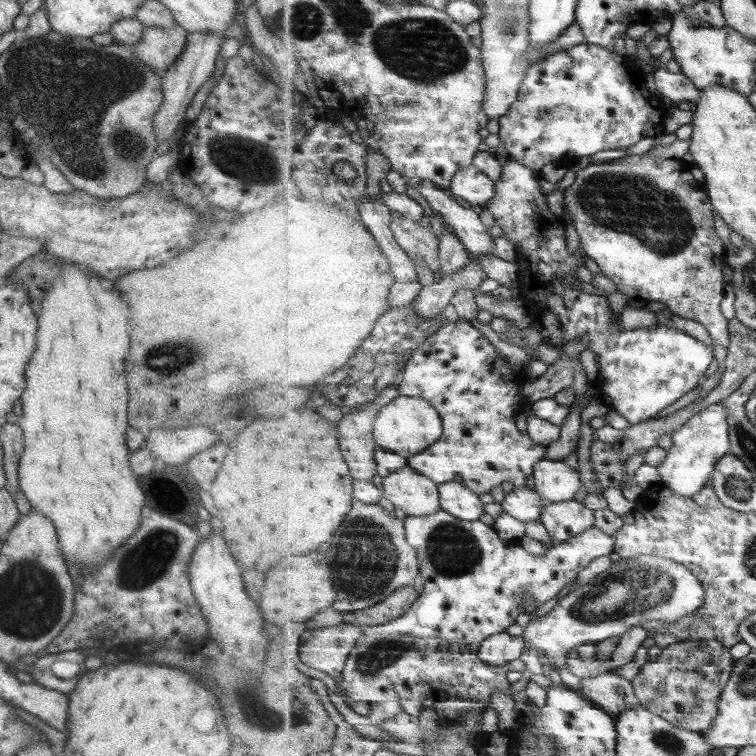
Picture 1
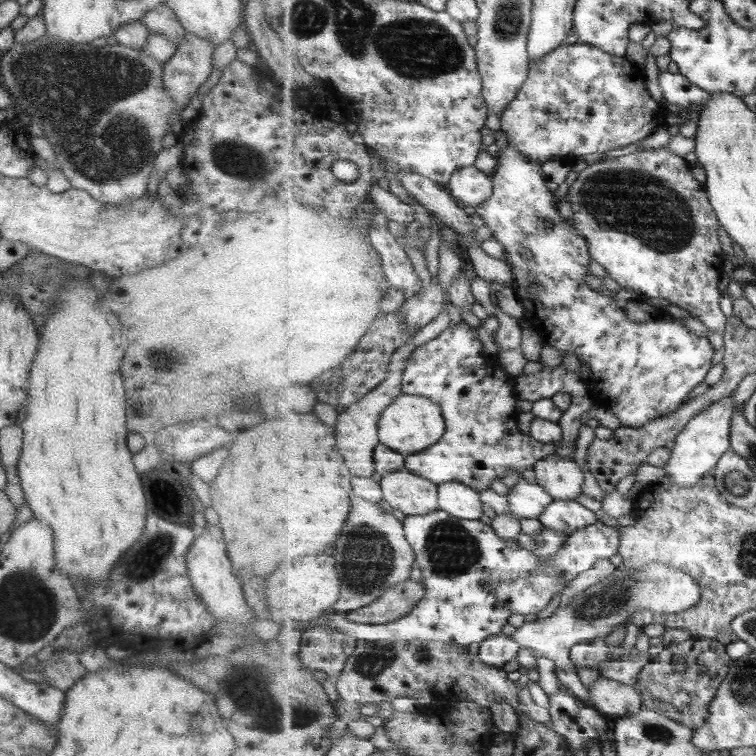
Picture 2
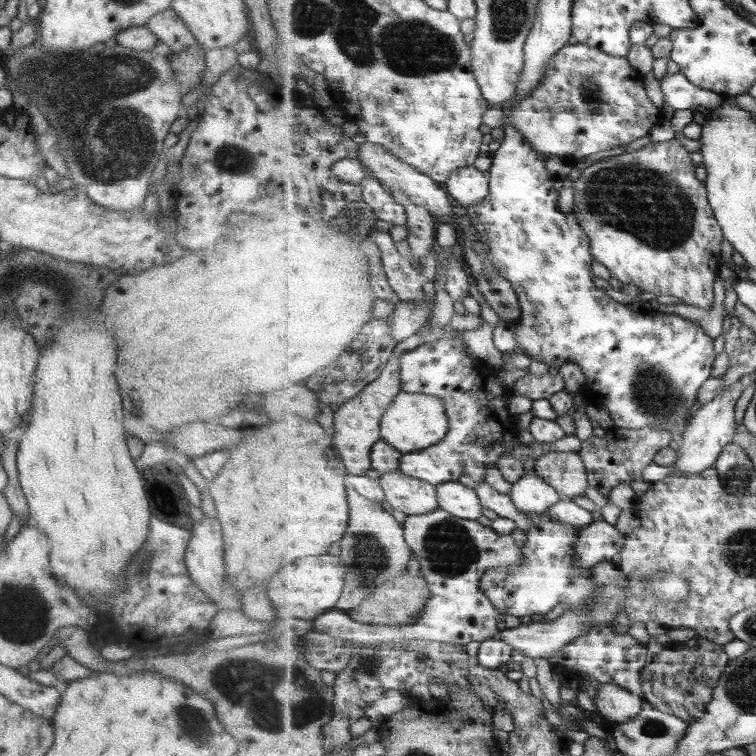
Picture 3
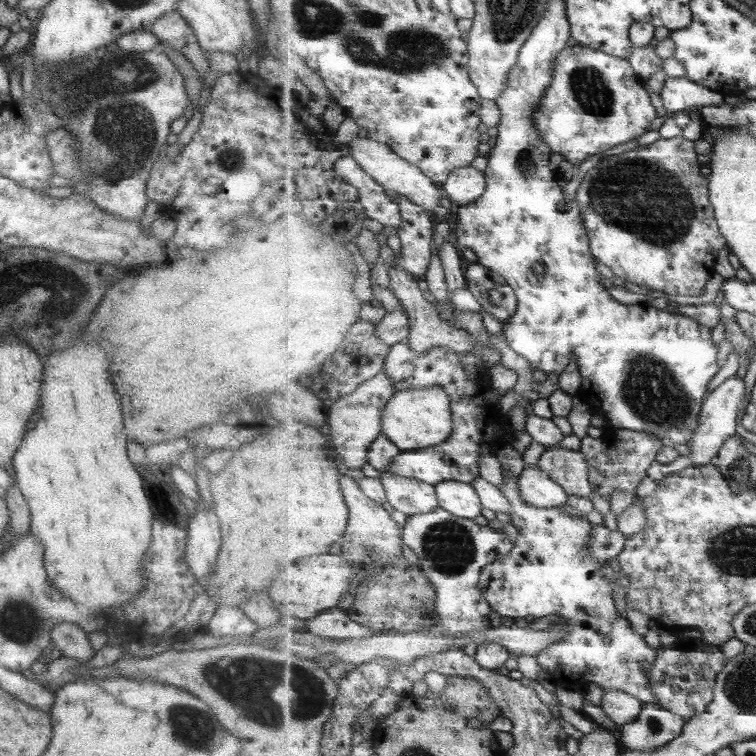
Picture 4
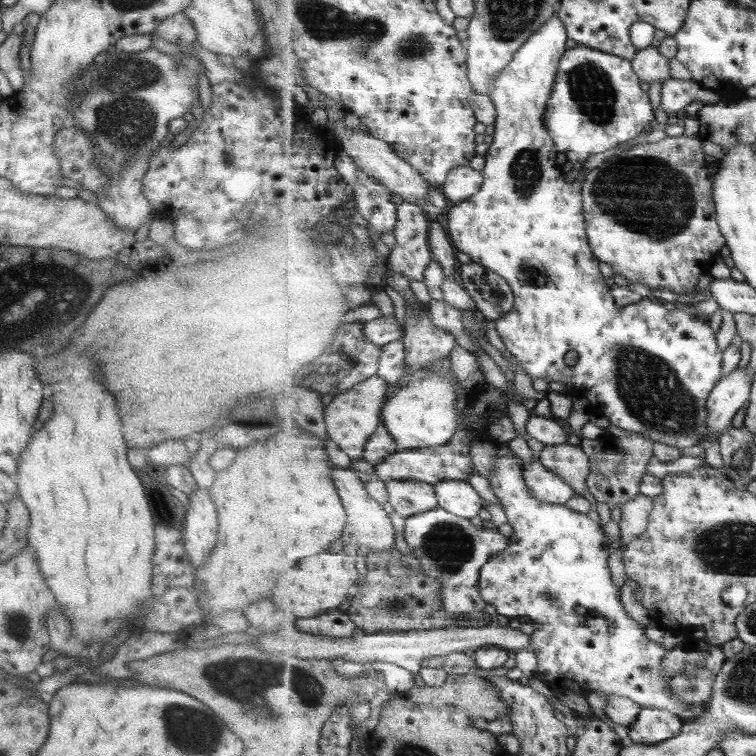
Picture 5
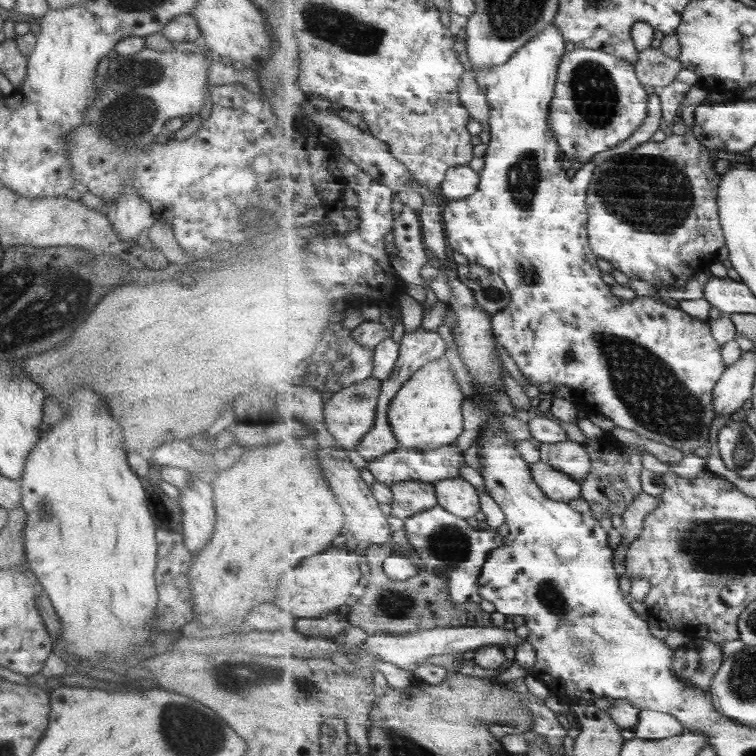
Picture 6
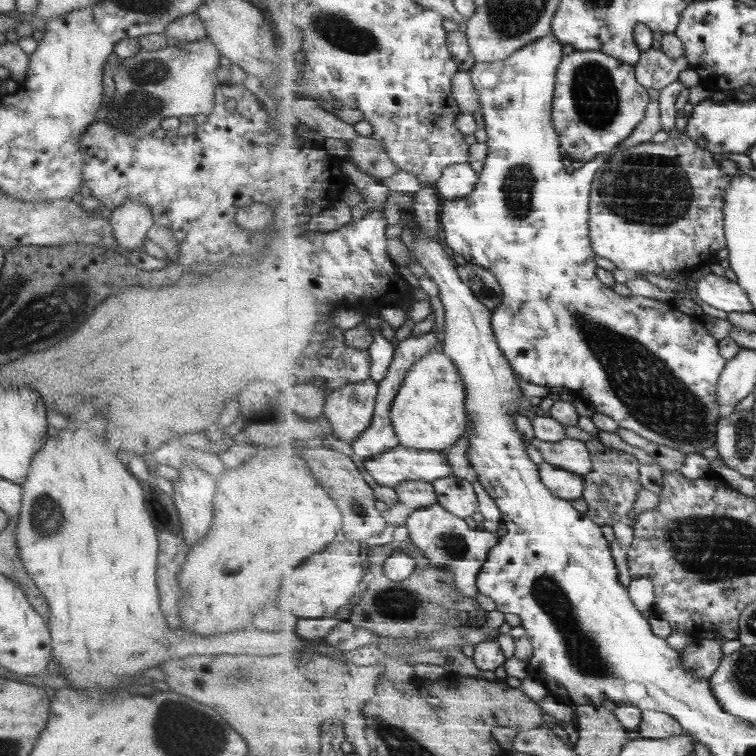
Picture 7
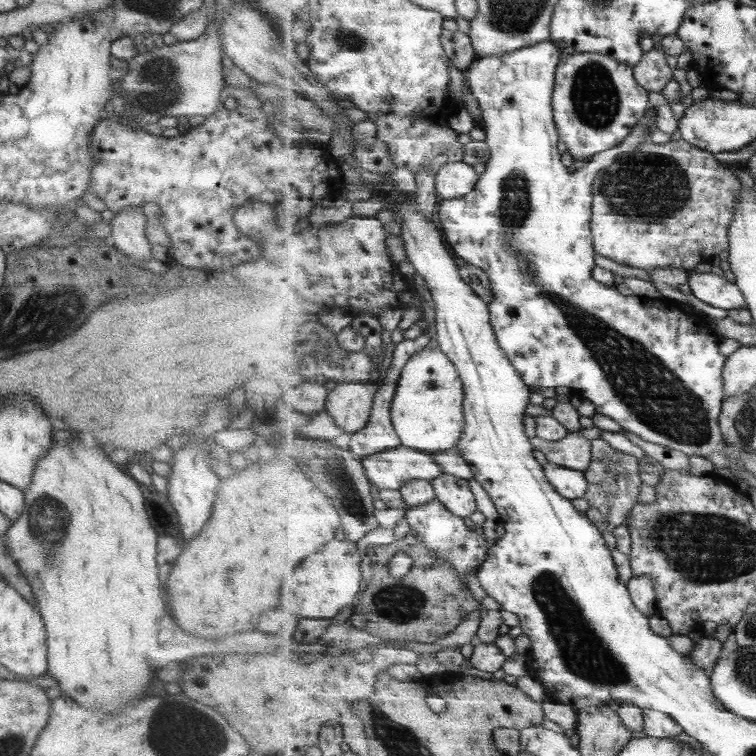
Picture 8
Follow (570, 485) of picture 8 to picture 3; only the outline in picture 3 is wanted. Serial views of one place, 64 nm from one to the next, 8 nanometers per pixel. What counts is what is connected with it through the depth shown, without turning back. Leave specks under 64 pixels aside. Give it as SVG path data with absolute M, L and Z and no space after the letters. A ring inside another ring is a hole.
M536 470L523 474L514 483L509 496L517 511L526 515L548 512L564 498Z

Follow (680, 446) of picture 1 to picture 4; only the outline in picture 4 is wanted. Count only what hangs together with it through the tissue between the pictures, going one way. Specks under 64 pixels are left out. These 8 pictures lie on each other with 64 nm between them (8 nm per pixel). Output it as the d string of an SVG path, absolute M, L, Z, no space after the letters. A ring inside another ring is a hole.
M736 374L723 381L716 389L713 389L704 401L702 408L700 427L694 434L690 444L691 454L687 457L692 458L691 467L700 467L711 464L715 460L720 448L727 439L737 435L737 424L740 424L739 415L744 400L748 397L746 379Z

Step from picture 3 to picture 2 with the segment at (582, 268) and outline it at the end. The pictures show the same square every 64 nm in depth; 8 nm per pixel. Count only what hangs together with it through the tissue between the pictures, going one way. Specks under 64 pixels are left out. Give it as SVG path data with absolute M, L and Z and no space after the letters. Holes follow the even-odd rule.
M507 144L499 157L495 176L491 178L494 180L494 193L472 211L486 222L492 236L504 246L515 291L527 314L524 323L536 329L541 346L555 348L561 357L567 352L574 352L580 362L587 364L590 368L588 385L596 404L611 409L621 426L641 428L680 410L690 400L689 394L703 384L713 368L713 344L707 337L691 332L679 319L655 317L648 322L629 320L625 309L619 308L611 295L605 296L587 284L592 258L588 240L580 234L574 222L569 224L559 214L541 163L533 162L524 152Z

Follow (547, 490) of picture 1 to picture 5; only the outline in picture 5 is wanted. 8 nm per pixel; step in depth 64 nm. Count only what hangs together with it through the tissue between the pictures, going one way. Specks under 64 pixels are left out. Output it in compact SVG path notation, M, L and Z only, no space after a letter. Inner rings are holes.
M564 442L560 445L544 445L539 460L549 469L565 479L579 495L593 504L598 500L588 488L588 477L591 472L591 461L583 447Z

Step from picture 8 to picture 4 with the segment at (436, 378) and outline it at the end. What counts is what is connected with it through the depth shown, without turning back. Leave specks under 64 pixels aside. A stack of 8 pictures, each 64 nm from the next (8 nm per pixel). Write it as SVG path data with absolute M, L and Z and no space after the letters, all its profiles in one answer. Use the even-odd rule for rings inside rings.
M441 385L397 391L383 410L382 432L402 451L430 449L449 440L454 429L451 395Z

